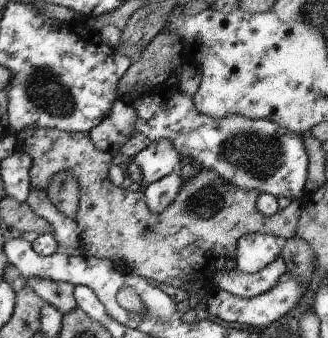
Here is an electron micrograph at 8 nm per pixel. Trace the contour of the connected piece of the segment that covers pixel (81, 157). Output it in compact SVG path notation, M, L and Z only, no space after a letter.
M23 129L16 135L20 150L33 159L28 181L35 188L46 192L50 178L59 171L68 172L78 180L80 201L75 222L80 228L83 253L111 259L118 265L133 266L132 273L146 279L183 290L187 281L198 281L200 287L206 285L209 288L203 280L203 274L209 273L210 289L214 289L216 274L235 267L238 240L244 234L265 233L284 239L297 234L301 214L299 200L267 217L257 207L259 192L238 187L207 169L189 181L184 180L174 202L156 215L147 206L144 192L111 183L108 170L112 156L100 151L92 143L89 133Z

